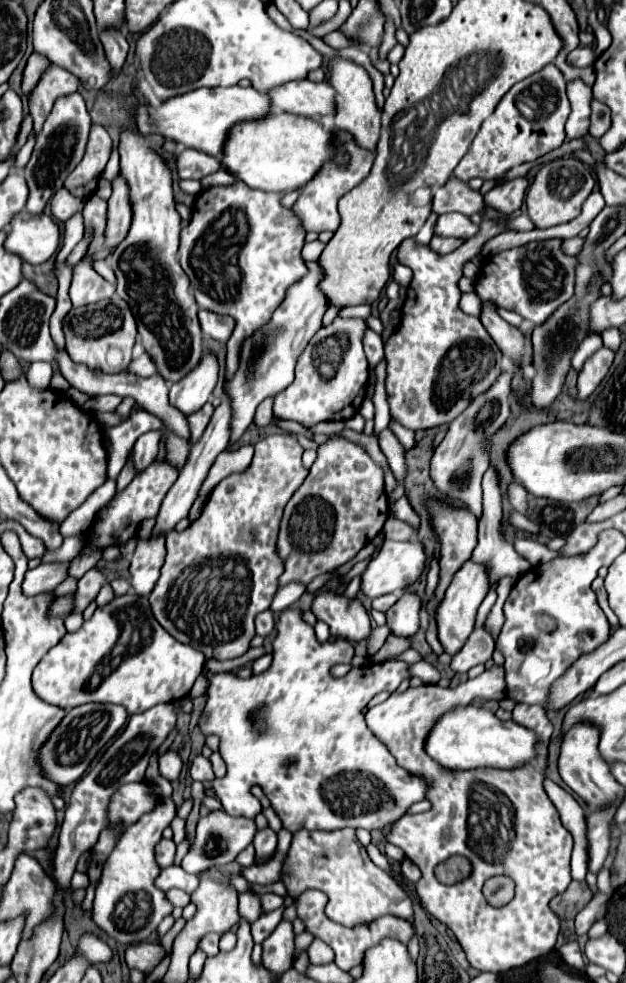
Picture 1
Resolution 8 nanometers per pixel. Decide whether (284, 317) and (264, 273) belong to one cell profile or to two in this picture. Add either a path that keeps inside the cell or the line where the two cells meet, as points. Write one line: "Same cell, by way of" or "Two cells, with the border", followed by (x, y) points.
Two cells, with the border (250, 337), (253, 337), (256, 331), (259, 331), (266, 323), (270, 322), (275, 310), (284, 301), (287, 290), (295, 282), (305, 277), (307, 271)

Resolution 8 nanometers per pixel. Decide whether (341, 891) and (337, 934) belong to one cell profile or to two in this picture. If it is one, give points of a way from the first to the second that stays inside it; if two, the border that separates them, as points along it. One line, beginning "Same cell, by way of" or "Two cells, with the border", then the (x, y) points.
Two cells, with the border (302, 894), (308, 889), (324, 892), (328, 896), (328, 903), (325, 908), (326, 915), (332, 921), (349, 928), (371, 925), (379, 918)

